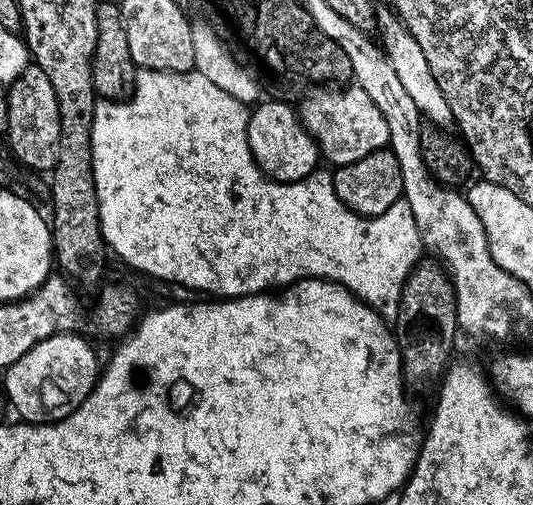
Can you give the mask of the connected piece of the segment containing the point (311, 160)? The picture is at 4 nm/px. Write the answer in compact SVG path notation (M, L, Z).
M264 101L253 106L248 123L248 143L256 163L267 177L275 181L287 183L305 181L309 173L319 168L318 145L309 131L302 126L293 104Z

